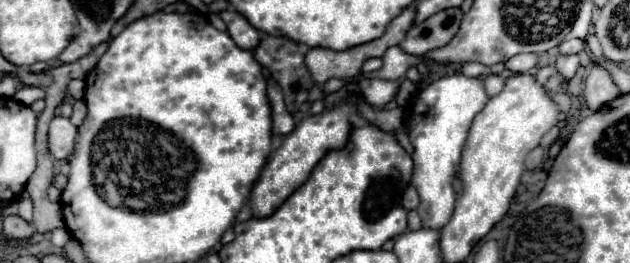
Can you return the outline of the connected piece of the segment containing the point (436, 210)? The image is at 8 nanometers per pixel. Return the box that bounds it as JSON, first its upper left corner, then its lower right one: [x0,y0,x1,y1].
[408,73,488,229]

